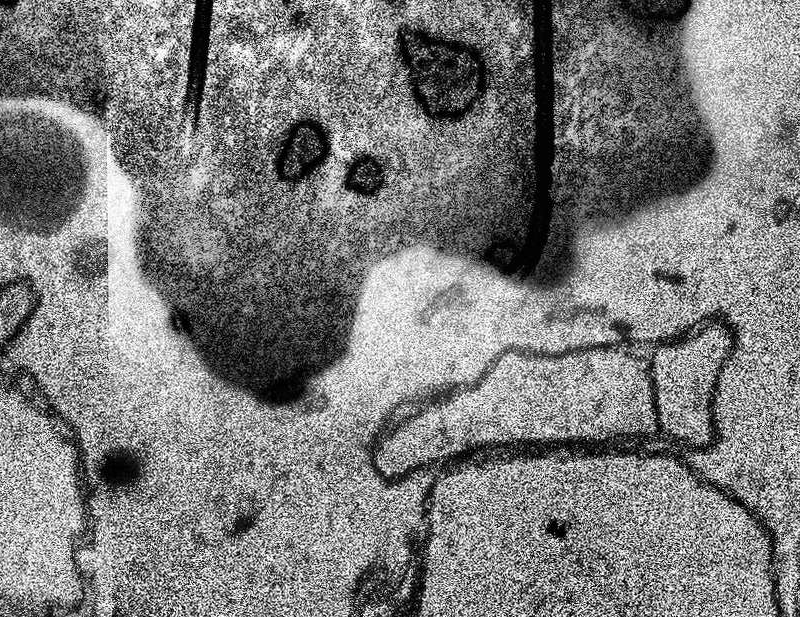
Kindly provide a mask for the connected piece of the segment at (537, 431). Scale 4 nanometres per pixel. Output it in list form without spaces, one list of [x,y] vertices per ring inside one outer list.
[[[627,347],[577,348],[557,356],[506,350],[470,387],[449,391],[425,403],[428,405],[421,412],[414,413],[397,428],[389,427],[373,447],[374,470],[387,480],[400,480],[419,468],[431,469],[436,466],[432,464],[440,464],[451,456],[464,456],[475,448],[496,448],[499,444],[604,446],[607,440],[620,440],[623,436],[655,437],[661,429],[649,361],[624,348]]]

